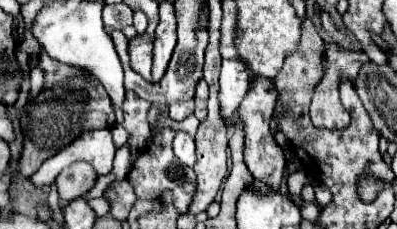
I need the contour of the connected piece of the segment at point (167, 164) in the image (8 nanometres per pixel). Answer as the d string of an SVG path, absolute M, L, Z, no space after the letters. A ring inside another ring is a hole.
M165 129L161 133L157 133L151 143L147 145L145 153L141 153L141 157L137 159L137 165L135 169L127 175L127 179L131 181L135 193L139 199L153 199L153 201L161 201L163 197L163 191L169 189L171 195L173 195L173 205L179 213L185 213L191 199L193 199L193 193L195 193L195 173L191 167L185 167L179 163L179 159L173 155L173 149L171 149L171 143L173 143L173 137L175 137L175 131L171 129ZM149 177L155 177L153 179L153 185L149 185Z

